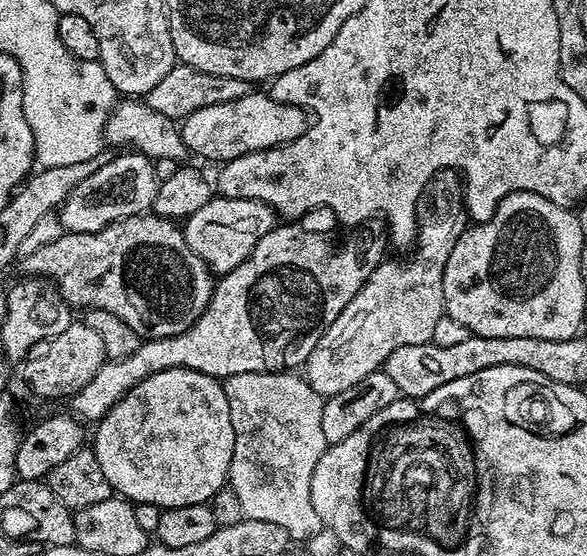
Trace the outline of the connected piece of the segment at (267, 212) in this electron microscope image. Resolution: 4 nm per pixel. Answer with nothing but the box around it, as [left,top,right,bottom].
[181,195,276,275]

